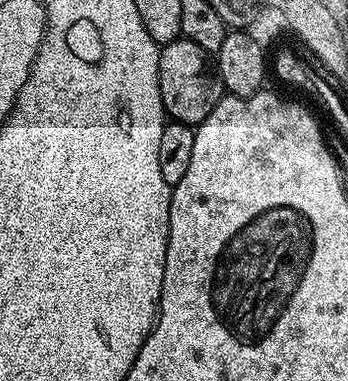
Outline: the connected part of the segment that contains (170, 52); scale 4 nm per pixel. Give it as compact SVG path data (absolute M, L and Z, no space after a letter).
M178 38L160 47L160 60L158 61L158 77L160 78L160 88L162 89L162 105L164 114L169 120L189 125L199 125L210 117L214 105L224 98L226 92L224 83L220 79L220 72L216 70L209 52L202 49L202 45L194 45L194 41L186 38Z

